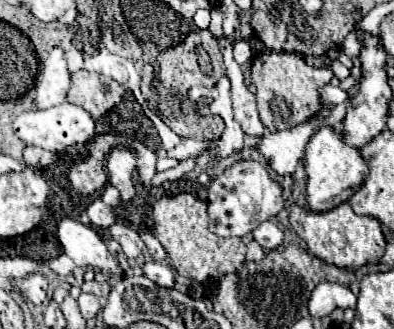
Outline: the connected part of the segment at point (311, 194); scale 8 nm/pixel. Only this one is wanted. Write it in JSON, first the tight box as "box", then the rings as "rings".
{"box":[305,125,369,211],"rings":[[[321,125],[311,135],[305,149],[305,169],[309,175],[307,199],[313,211],[327,211],[345,203],[357,191],[355,187],[359,187],[369,173],[369,165],[365,163],[365,159],[361,159],[361,149],[351,147],[345,141],[343,133],[335,131],[329,125]]]}

